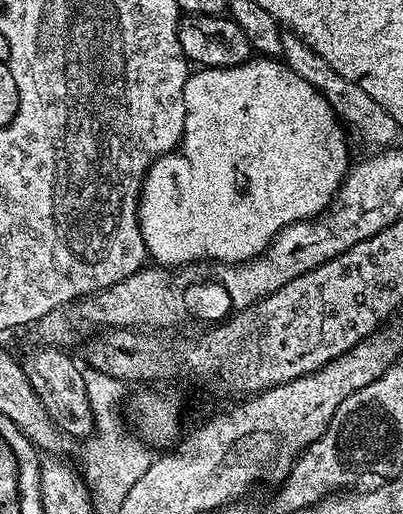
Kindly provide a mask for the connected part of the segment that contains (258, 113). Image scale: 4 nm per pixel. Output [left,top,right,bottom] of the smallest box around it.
[138,58,350,266]

